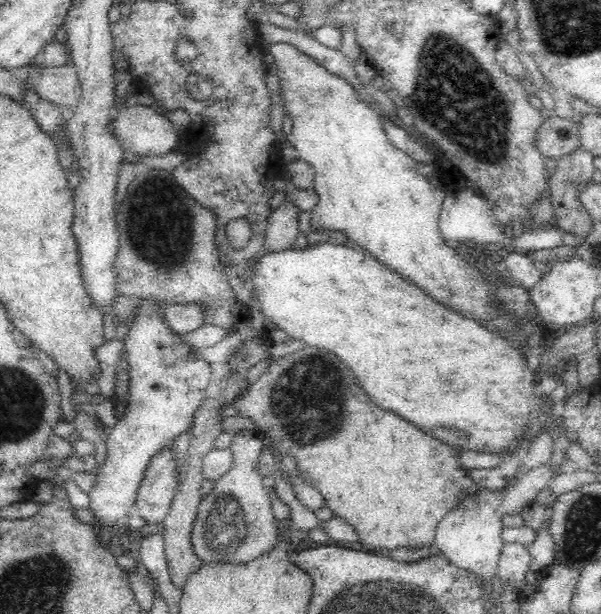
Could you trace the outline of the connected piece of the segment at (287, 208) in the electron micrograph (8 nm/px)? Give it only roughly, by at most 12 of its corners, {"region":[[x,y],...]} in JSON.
{"region":[[284,201],[268,218],[264,250],[297,239],[299,209]]}

